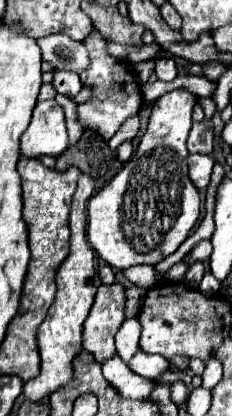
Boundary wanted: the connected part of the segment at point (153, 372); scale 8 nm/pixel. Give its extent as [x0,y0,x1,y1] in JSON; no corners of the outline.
[130,352,170,382]

